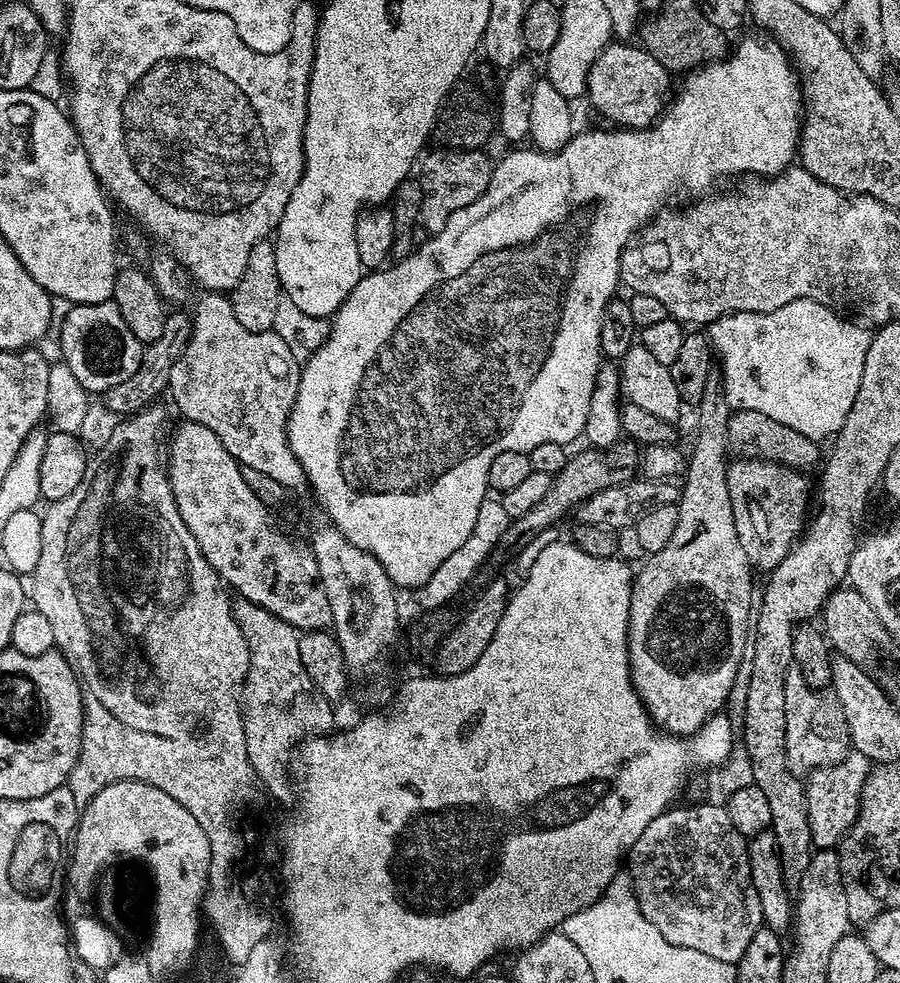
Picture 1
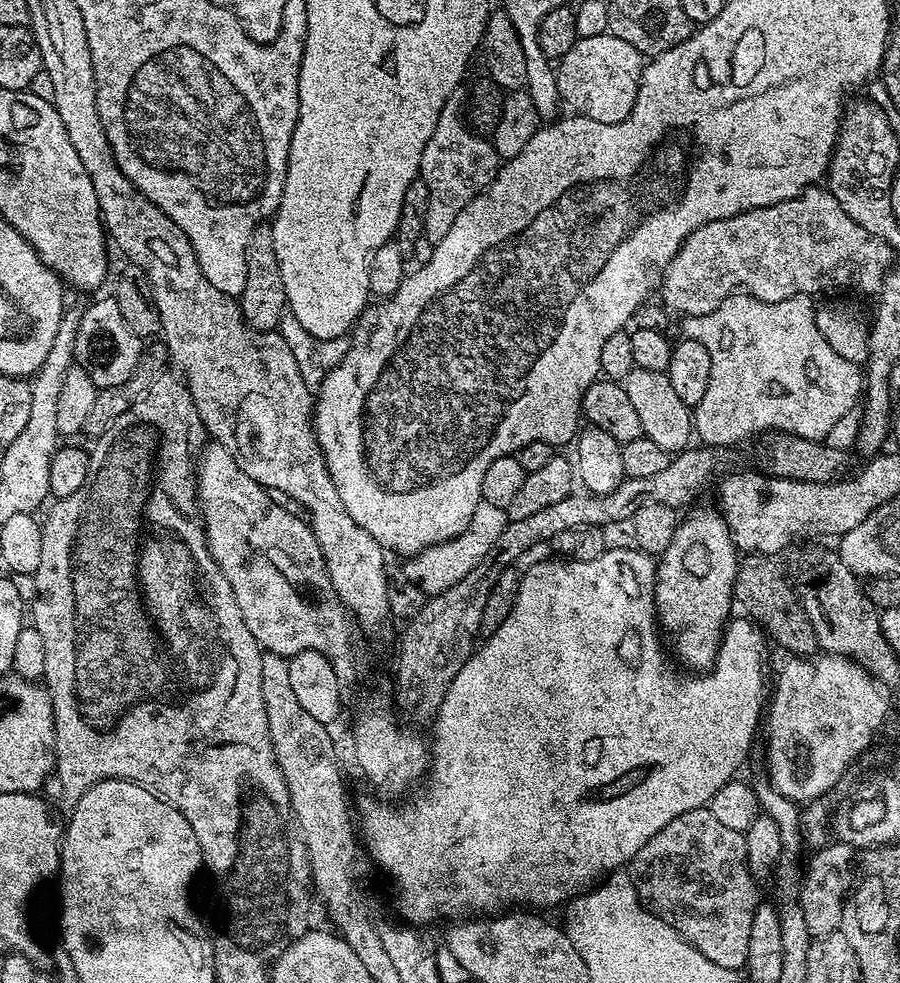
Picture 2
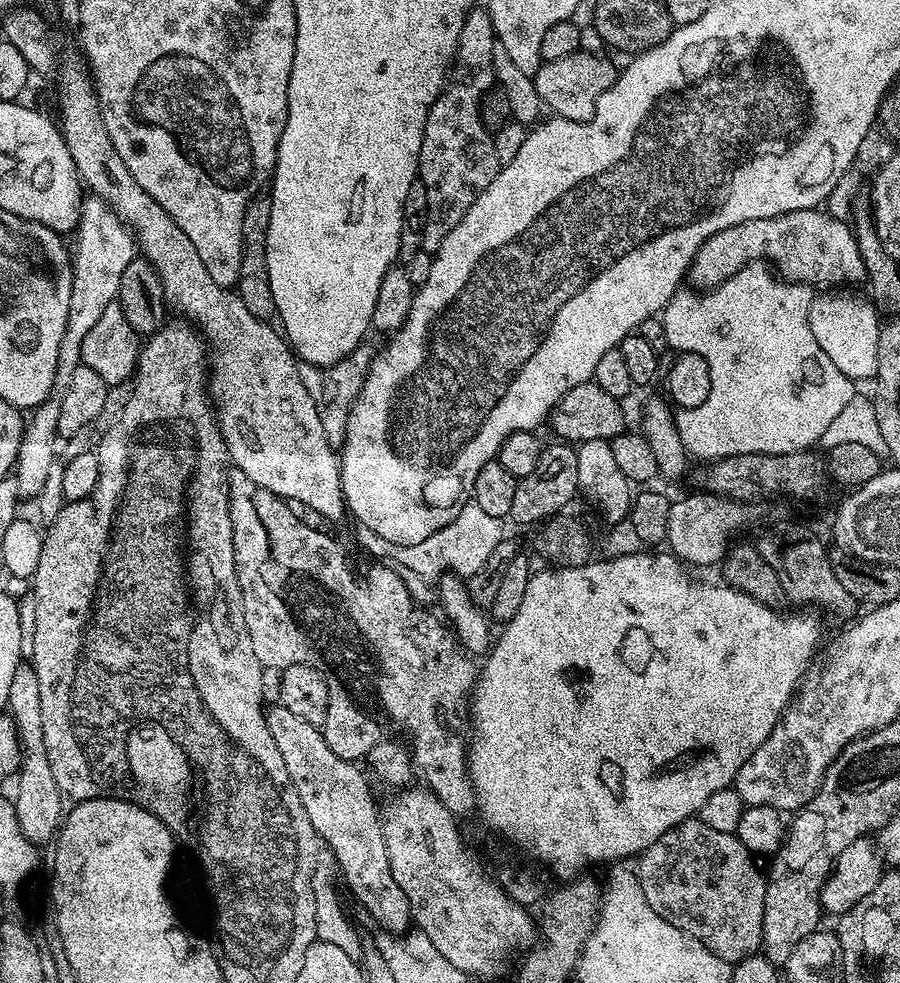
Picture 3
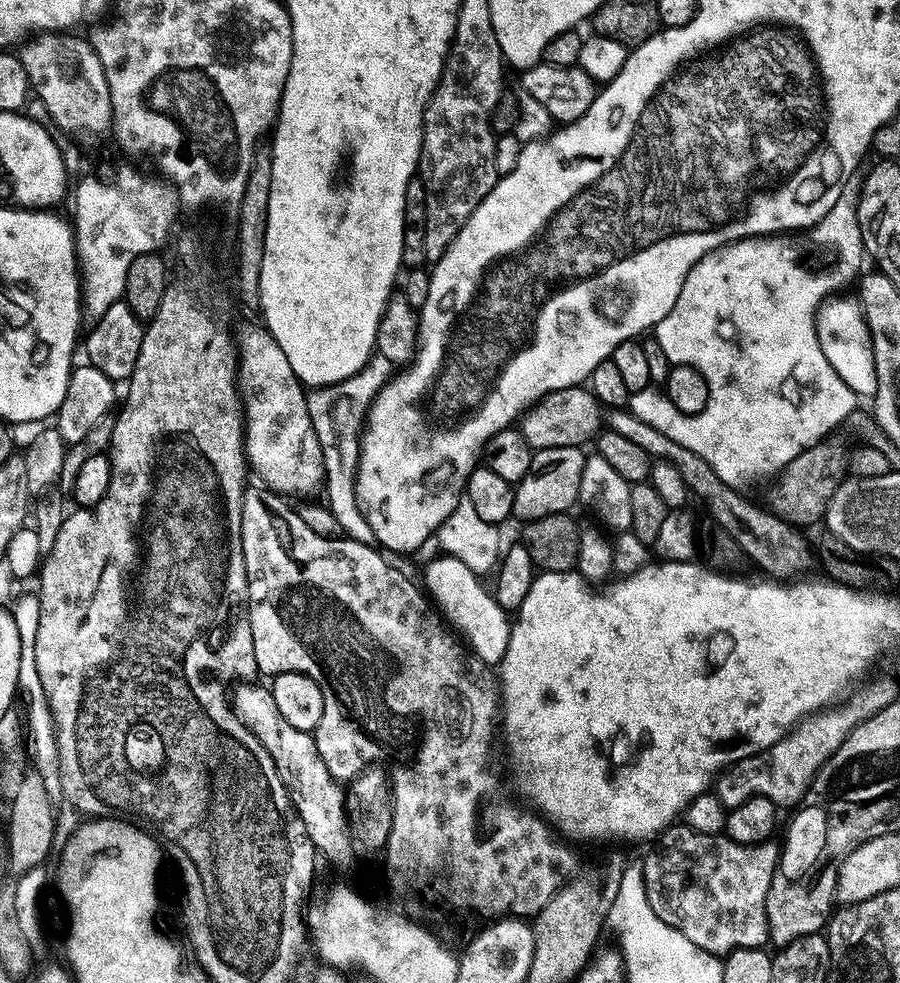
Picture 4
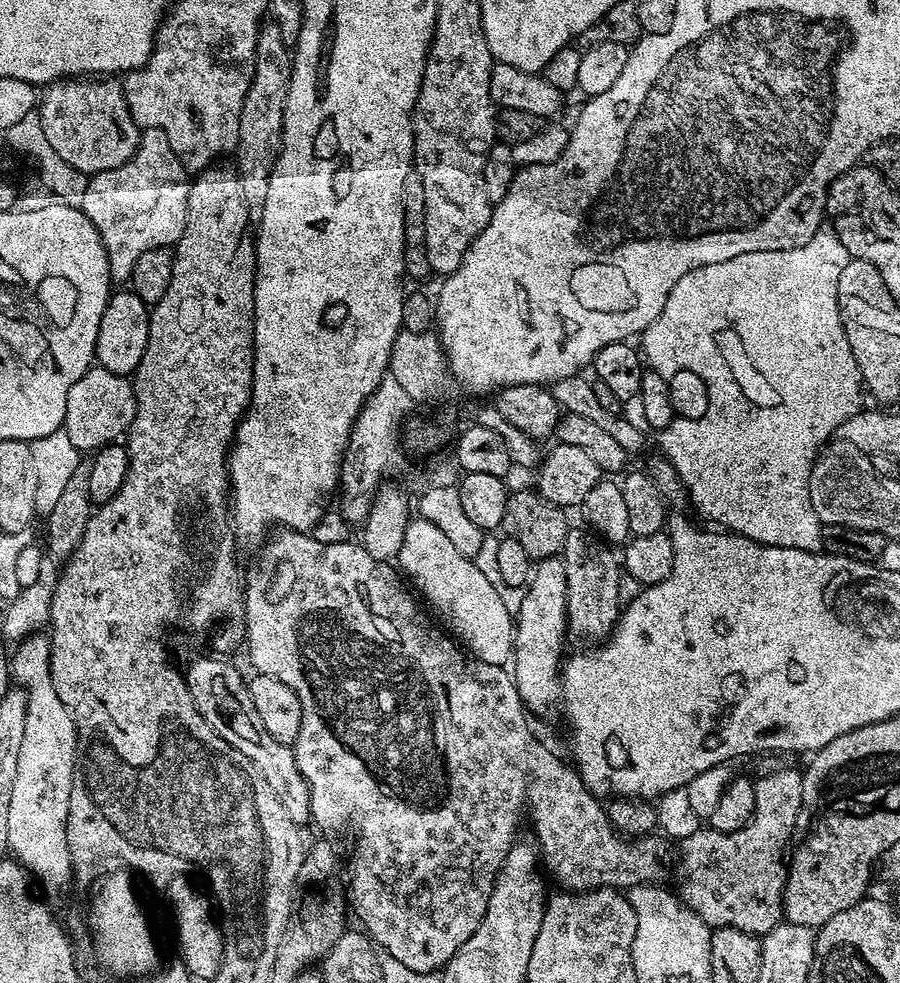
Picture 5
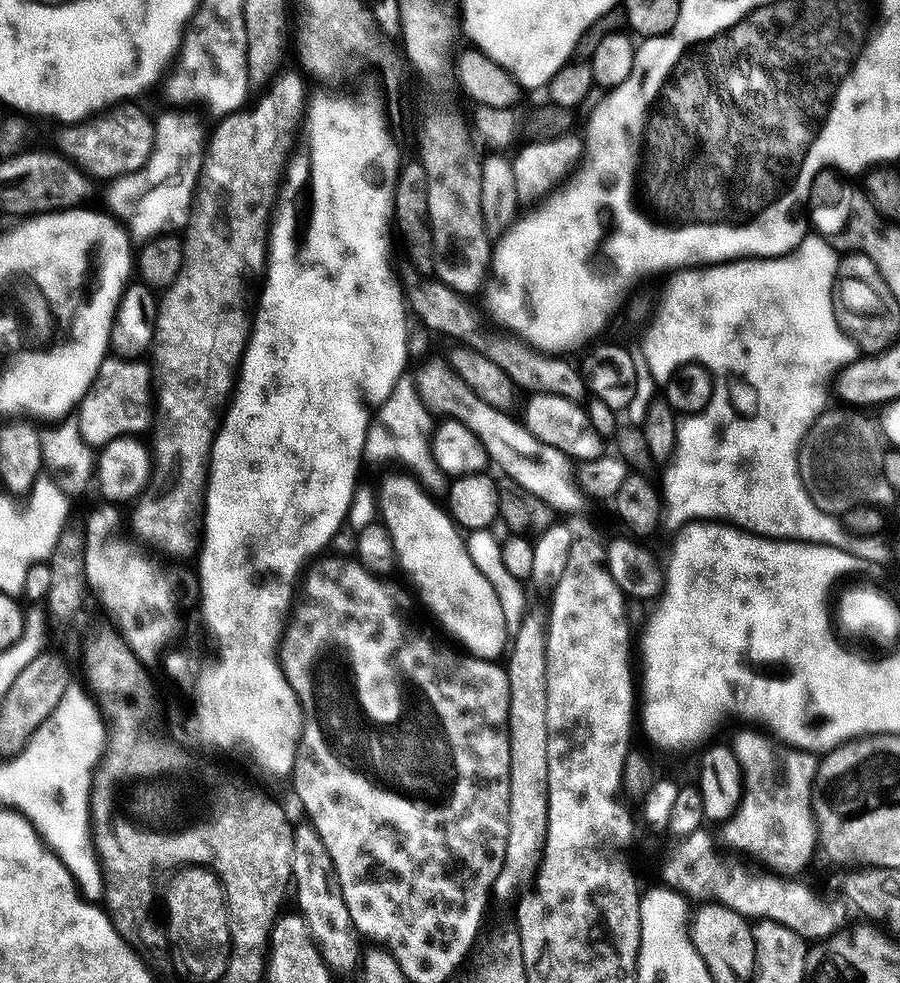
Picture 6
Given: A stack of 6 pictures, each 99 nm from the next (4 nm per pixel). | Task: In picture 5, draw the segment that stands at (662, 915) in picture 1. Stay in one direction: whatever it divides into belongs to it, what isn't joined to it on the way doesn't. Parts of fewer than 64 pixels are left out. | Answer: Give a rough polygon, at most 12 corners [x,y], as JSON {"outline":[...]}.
{"outline":[[776,768],[737,832],[679,841],[681,903],[762,938],[784,915],[804,780]]}

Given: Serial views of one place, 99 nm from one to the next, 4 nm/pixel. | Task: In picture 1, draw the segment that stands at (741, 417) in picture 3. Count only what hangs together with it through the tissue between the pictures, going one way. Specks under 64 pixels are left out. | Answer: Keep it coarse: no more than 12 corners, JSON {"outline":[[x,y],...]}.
{"outline":[[813,300],[707,325],[733,409],[817,442],[862,382],[867,327]]}

